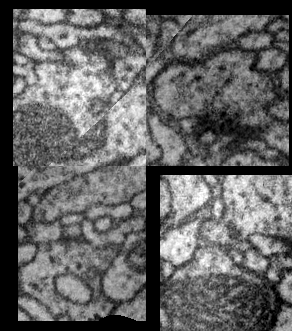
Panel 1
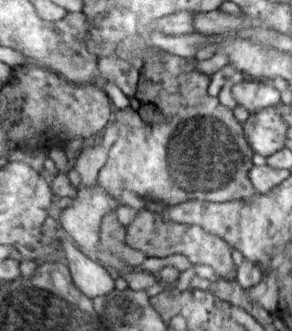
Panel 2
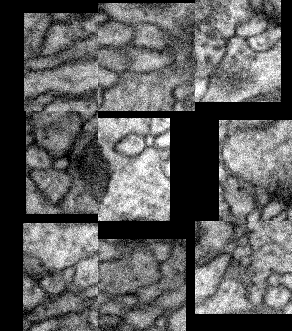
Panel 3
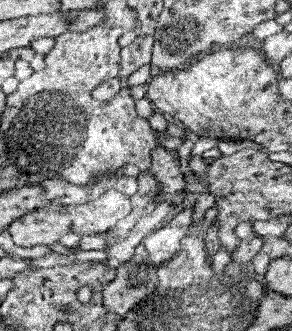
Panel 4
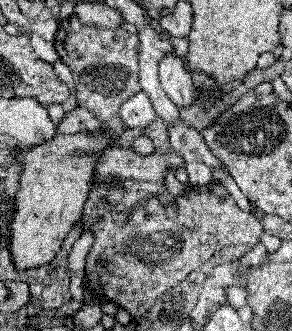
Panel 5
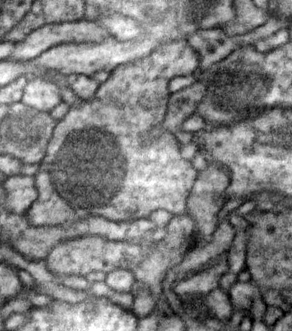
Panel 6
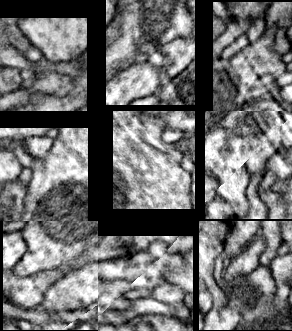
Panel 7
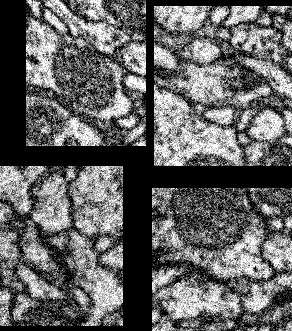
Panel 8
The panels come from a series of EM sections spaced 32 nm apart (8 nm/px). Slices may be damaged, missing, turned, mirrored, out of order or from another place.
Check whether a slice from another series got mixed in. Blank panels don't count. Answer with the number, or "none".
5

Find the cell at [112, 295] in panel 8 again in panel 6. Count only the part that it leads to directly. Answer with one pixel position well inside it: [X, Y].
[166, 255]

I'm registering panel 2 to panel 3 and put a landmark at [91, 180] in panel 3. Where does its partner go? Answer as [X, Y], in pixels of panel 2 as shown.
[230, 171]

